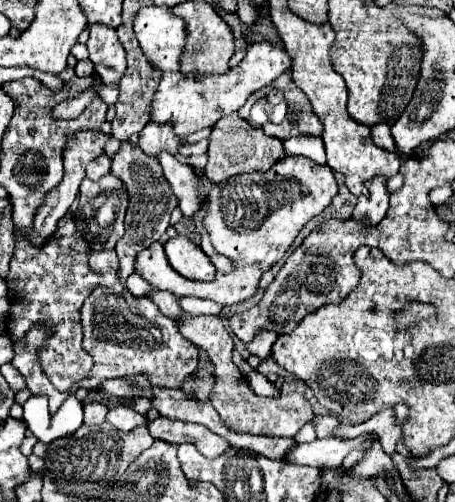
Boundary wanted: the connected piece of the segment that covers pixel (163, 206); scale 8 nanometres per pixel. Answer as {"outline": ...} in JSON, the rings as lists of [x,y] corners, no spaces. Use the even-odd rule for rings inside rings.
{"outline":[[[130,140],[120,142],[120,148],[112,158],[110,172],[128,186],[130,194],[130,206],[126,212],[126,234],[118,240],[114,248],[120,260],[120,278],[128,278],[132,274],[132,262],[136,254],[156,242],[170,226],[170,214],[178,206],[178,198],[174,196],[166,178],[160,174],[160,166],[156,166],[156,160],[144,154],[138,146],[132,146]]]}

